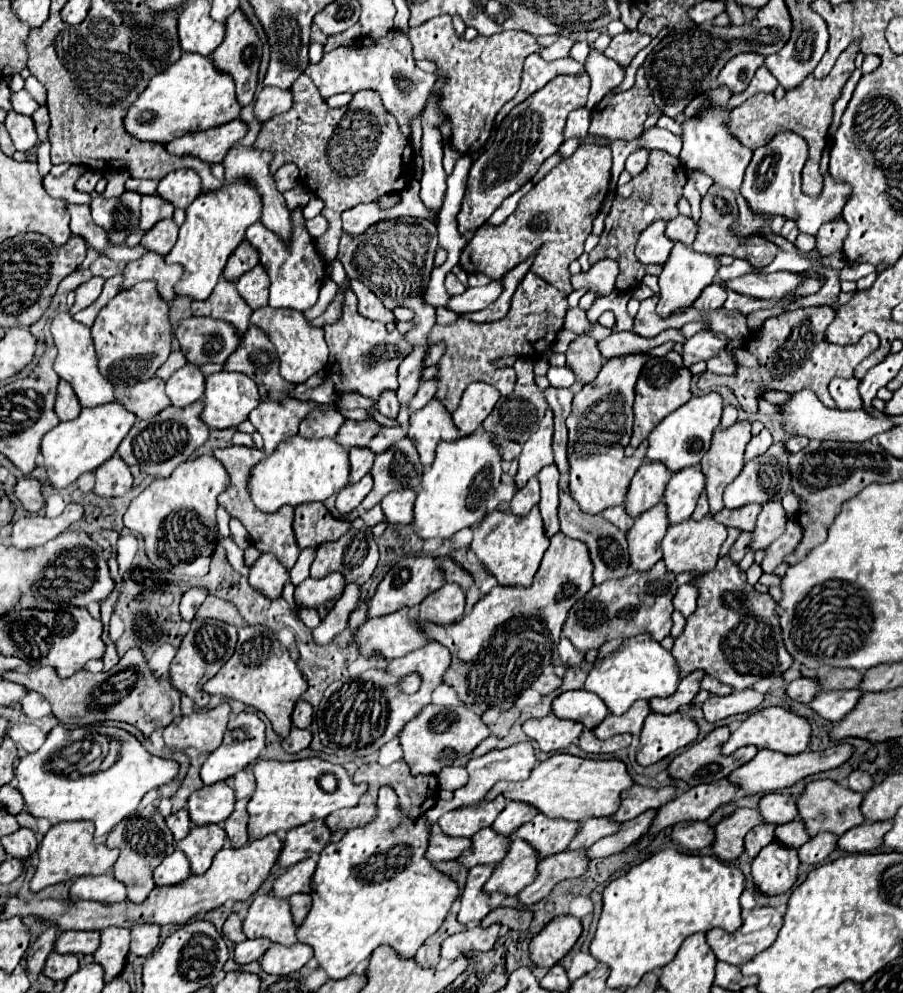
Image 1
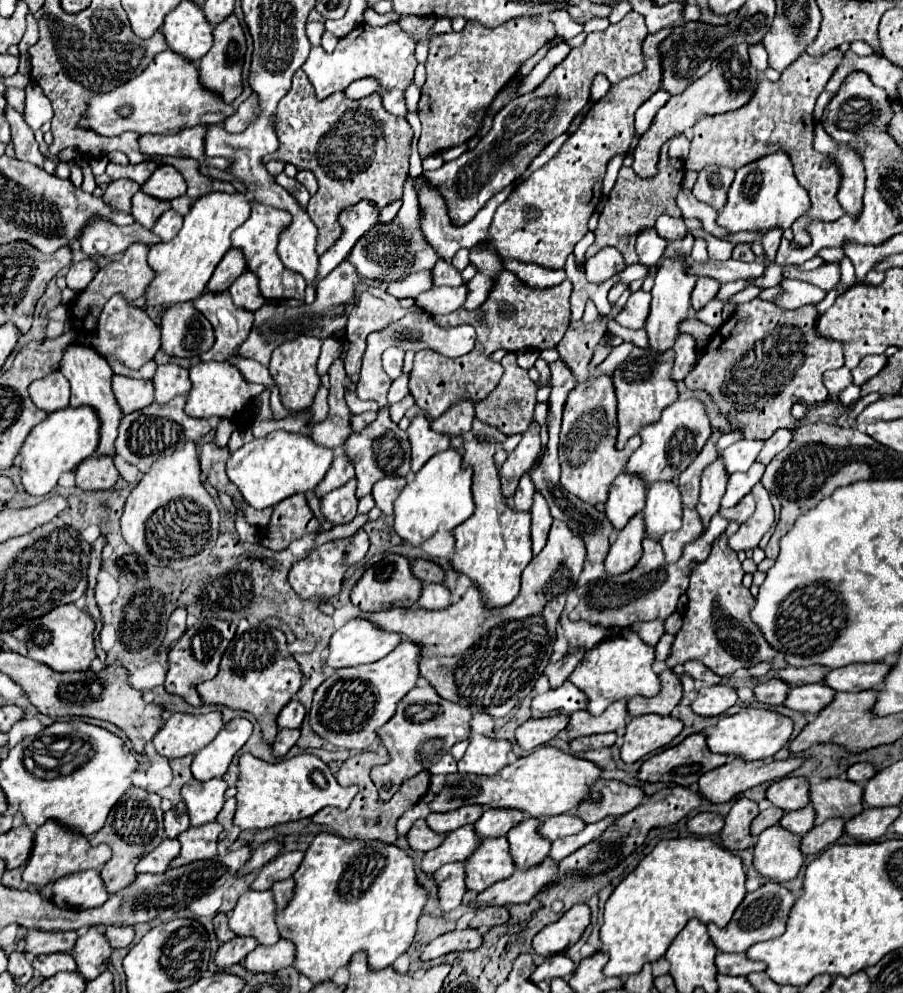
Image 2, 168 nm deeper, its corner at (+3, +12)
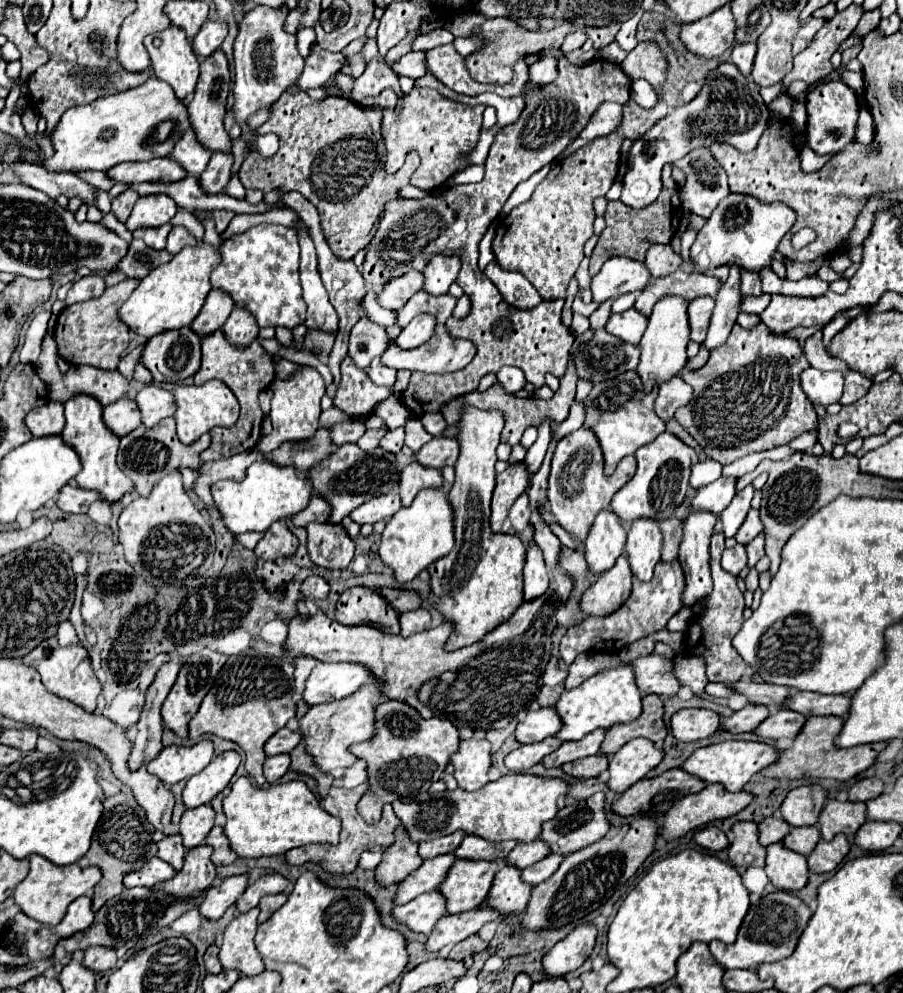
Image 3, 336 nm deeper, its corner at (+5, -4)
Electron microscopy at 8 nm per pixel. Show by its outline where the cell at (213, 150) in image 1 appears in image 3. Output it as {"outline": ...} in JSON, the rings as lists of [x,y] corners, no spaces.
{"outline":[[[154,158],[148,162],[124,162],[116,164],[116,168],[108,170],[108,176],[116,182],[176,182],[188,172],[172,158]]]}

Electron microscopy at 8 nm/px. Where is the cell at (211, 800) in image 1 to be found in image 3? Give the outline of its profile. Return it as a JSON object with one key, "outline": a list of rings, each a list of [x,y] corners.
{"outline":[[[210,804],[186,810],[180,822],[180,834],[184,838],[184,846],[194,848],[204,844],[204,838],[212,828],[214,828],[214,810]]]}

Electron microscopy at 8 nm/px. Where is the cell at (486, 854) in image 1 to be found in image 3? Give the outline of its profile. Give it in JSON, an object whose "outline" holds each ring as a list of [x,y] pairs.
{"outline":[[[442,854],[442,856],[436,856],[436,858],[424,860],[422,866],[416,872],[408,874],[400,882],[400,888],[398,888],[394,902],[406,904],[406,902],[414,900],[416,896],[420,896],[424,892],[436,890],[444,882],[444,878],[448,876],[448,870],[452,868],[454,862],[456,862],[454,854]]]}

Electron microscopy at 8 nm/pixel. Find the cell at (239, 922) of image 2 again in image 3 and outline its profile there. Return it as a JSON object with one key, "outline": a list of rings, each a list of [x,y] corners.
{"outline":[[[252,908],[240,916],[236,916],[226,932],[224,942],[220,946],[220,962],[224,970],[240,970],[244,976],[256,976],[264,972],[264,962],[260,952],[256,950],[254,936],[256,936],[256,918],[260,910]]]}

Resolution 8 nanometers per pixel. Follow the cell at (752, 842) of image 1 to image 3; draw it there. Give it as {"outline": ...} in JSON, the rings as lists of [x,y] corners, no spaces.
{"outline":[[[770,816],[770,818],[762,820],[758,826],[760,826],[760,844],[762,846],[782,842],[782,838],[790,832],[790,826],[778,816]]]}

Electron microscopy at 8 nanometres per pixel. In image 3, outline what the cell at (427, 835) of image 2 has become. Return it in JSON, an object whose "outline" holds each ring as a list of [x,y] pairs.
{"outline":[[[400,836],[392,846],[386,848],[382,862],[376,868],[376,880],[382,884],[402,882],[410,872],[420,868],[422,858],[418,854],[418,842],[408,836]]]}

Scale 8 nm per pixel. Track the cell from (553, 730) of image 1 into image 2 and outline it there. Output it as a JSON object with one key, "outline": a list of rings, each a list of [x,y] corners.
{"outline":[[[550,716],[550,718],[540,718],[540,720],[530,718],[516,730],[516,744],[522,750],[530,752],[546,744],[554,736],[558,736],[558,732],[566,728],[566,724],[568,724],[568,716]]]}

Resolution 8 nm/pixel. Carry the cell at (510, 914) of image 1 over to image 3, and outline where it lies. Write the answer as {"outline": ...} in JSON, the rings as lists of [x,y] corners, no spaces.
{"outline":[[[474,934],[474,936],[468,936],[466,940],[458,942],[458,944],[450,950],[448,958],[464,960],[466,956],[472,956],[472,954],[476,954],[476,952],[480,952],[480,950],[486,950],[486,948],[488,948],[488,942],[484,942],[478,934]]]}

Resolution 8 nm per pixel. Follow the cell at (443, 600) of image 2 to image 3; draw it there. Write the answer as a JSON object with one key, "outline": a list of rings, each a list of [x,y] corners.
{"outline":[[[418,608],[418,610],[412,610],[412,612],[400,614],[400,626],[402,626],[400,634],[402,636],[410,636],[410,634],[416,634],[416,632],[428,630],[430,624],[432,624],[432,616],[424,608]]]}

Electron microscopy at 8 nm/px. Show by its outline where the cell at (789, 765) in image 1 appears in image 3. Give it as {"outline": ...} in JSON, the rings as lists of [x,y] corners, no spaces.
{"outline":[[[708,784],[704,790],[696,792],[696,794],[688,794],[682,800],[676,802],[676,806],[672,806],[662,822],[662,838],[664,840],[672,840],[672,838],[680,838],[690,830],[696,828],[704,828],[706,824],[714,822],[714,820],[722,820],[728,816],[738,814],[740,810],[744,810],[750,802],[754,800],[754,796],[750,792],[726,792],[726,788],[722,784]]]}

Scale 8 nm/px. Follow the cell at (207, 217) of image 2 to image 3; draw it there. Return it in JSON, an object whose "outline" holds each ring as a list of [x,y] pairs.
{"outline":[[[198,240],[196,246],[180,250],[168,264],[160,264],[140,282],[140,286],[120,308],[120,318],[124,320],[124,324],[128,324],[128,328],[146,338],[156,336],[164,330],[190,326],[202,310],[206,294],[212,290],[210,274],[216,268],[216,264],[220,264],[220,260],[222,256],[218,248],[204,240]]]}

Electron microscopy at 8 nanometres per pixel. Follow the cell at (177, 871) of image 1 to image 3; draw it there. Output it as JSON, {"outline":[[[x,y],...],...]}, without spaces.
{"outline":[[[152,858],[152,860],[148,860],[148,864],[144,864],[142,870],[130,872],[128,876],[124,876],[124,886],[128,886],[128,888],[134,888],[134,886],[152,888],[158,882],[174,878],[174,874],[176,874],[176,870],[168,862],[164,862],[160,858]]]}

